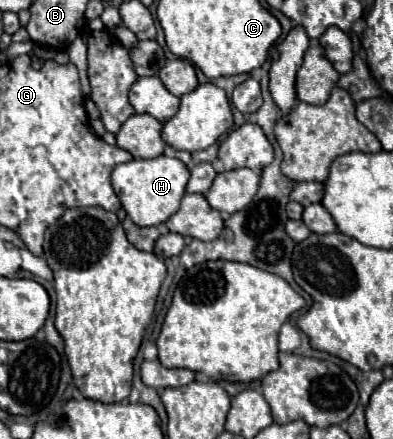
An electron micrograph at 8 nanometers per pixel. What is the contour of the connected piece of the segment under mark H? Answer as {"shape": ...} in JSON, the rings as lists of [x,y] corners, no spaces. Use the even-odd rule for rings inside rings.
{"shape":[[[157,156],[151,160],[131,160],[115,166],[111,172],[111,184],[121,200],[123,210],[137,226],[157,226],[177,212],[189,180],[187,166],[175,156]]]}

